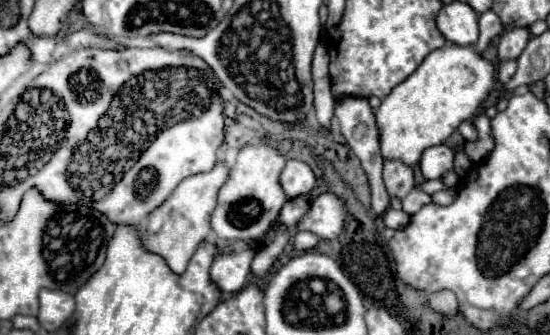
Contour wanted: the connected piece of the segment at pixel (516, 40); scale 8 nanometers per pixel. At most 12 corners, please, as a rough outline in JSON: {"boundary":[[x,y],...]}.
{"boundary":[[529,29],[503,31],[499,63],[517,59],[529,41]]}

